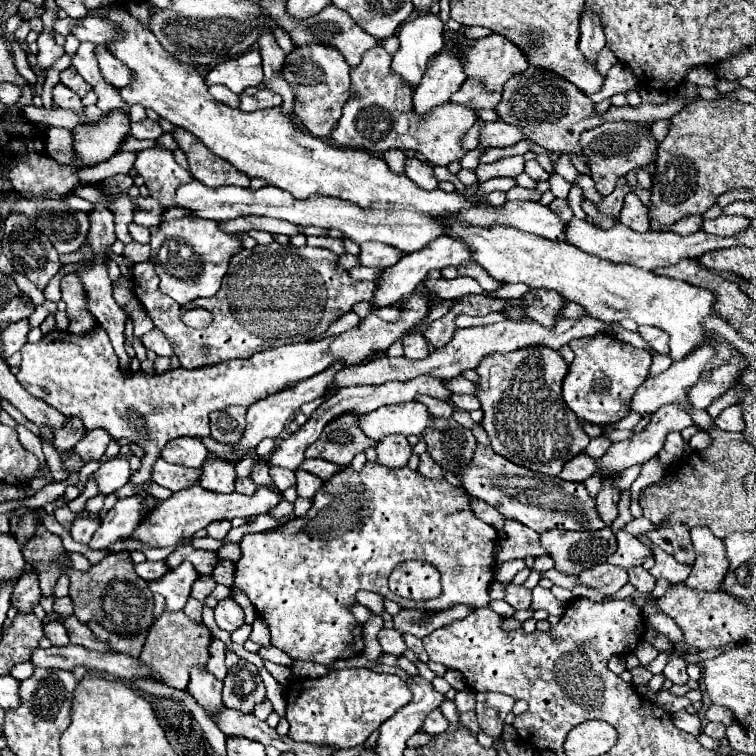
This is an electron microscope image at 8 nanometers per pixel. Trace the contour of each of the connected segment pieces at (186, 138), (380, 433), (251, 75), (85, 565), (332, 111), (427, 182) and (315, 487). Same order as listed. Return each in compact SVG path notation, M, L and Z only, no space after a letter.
M174 128L172 138L176 140L178 148L186 154L190 172L198 182L202 182L208 188L220 188L220 186L242 186L248 188L250 180L244 176L244 172L236 172L228 160L220 160L220 156L212 156L196 136L190 132L184 132L184 128Z
M422 402L384 406L360 418L360 428L372 440L380 440L392 434L420 436L432 424L434 420Z
M250 50L234 60L220 62L206 76L208 86L224 84L236 94L242 94L246 86L258 86L260 82L262 82L262 56L258 50Z
M72 552L68 554L70 556L70 568L72 570L80 570L80 572L86 572L90 568L90 562L84 554L78 554L78 552Z
M322 44L300 46L286 56L284 74L296 94L294 114L300 124L310 134L318 134L318 138L328 136L342 116L342 106L350 98L350 66L346 64L344 56L336 48Z
M408 158L406 176L424 190L436 190L438 188L438 180L434 178L432 168L426 162L418 160L418 158Z
M302 468L296 470L296 490L298 490L298 496L312 498L322 486L324 486L324 482L318 476L312 476L310 472L306 472Z

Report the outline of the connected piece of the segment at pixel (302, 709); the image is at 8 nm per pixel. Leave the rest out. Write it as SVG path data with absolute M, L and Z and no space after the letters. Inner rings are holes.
M348 668L348 670L332 670L322 678L300 678L292 680L288 686L290 692L286 694L286 718L290 720L290 738L296 742L310 742L310 744L326 744L326 746L340 746L352 748L364 744L364 740L394 712L398 712L404 704L412 700L412 692L404 680L396 674L388 672L372 672L368 668Z

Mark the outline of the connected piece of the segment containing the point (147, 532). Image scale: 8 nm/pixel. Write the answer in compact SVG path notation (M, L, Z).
M194 484L190 488L182 488L182 490L174 492L168 500L160 502L156 506L156 510L148 516L148 520L142 522L130 536L142 540L144 544L156 546L156 548L176 546L182 540L192 538L192 534L196 530L206 528L214 520L232 520L232 518L238 518L238 516L240 518L248 518L248 516L268 514L270 510L274 510L278 506L280 500L282 500L280 492L272 490L268 486L258 486L258 490L254 494L246 496L246 494L238 494L238 492L230 492L230 494L208 492L200 484Z

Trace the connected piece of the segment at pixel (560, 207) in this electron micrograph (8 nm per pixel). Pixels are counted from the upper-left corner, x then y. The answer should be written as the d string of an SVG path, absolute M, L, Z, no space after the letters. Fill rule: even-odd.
M552 200L552 204L548 206L560 220L564 220L564 222L568 222L568 220L572 220L574 216L572 216L572 210L570 210L570 206L568 206L568 202L566 200Z

